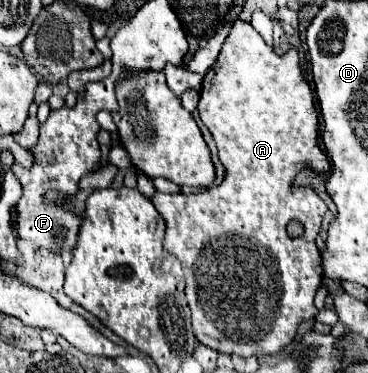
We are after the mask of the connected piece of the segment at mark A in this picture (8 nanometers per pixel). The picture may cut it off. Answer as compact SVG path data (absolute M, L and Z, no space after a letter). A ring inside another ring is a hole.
M237 19L223 43L223 49L219 53L219 59L217 63L205 73L203 77L203 83L201 83L201 97L199 97L199 117L203 121L203 125L211 131L213 139L215 139L215 145L219 149L219 159L221 163L225 165L225 179L221 181L221 185L213 187L213 189L207 189L207 191L201 191L201 193L155 193L155 197L151 199L155 209L161 213L161 217L165 219L165 239L163 239L163 249L173 253L181 265L183 265L183 271L185 271L185 295L187 295L187 301L189 301L189 307L191 307L191 319L193 319L193 331L197 335L197 339L219 351L219 353L229 353L229 355L239 355L239 357L251 357L251 355L257 355L257 353L265 353L265 355L277 355L279 351L283 351L293 339L295 339L295 333L297 333L297 327L303 319L311 319L317 315L317 307L313 305L313 299L315 299L315 291L317 287L321 285L323 281L323 269L321 269L321 253L319 249L315 247L315 237L319 235L319 229L321 229L321 217L323 213L327 211L327 205L323 203L323 199L311 189L311 187L293 187L293 179L295 175L299 173L299 169L311 165L313 169L329 169L329 161L325 157L325 153L319 149L317 145L317 137L319 137L319 115L317 115L317 109L313 105L313 95L311 95L311 89L309 89L309 83L307 79L303 77L301 69L299 69L299 59L297 59L297 49L291 49L287 51L283 57L275 55L271 51L271 47L263 41L261 35L253 35L253 27L251 23L247 21L241 21ZM291 219L297 219L305 225L305 233L301 237L295 237L291 239L287 235L287 223Z

